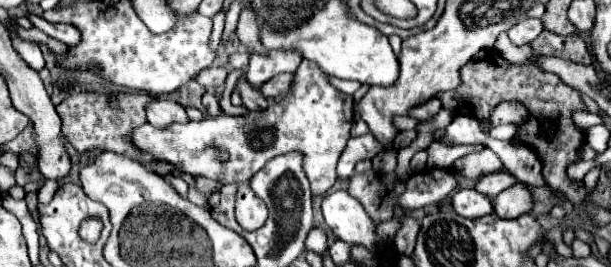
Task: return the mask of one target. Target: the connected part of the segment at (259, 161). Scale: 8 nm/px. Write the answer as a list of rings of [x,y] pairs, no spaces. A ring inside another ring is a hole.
[[[304,59],[294,73],[288,93],[266,111],[248,111],[238,117],[206,117],[200,123],[176,123],[164,131],[146,123],[134,131],[132,139],[142,151],[148,151],[158,159],[166,159],[176,167],[184,167],[190,175],[214,179],[222,185],[236,185],[236,221],[242,229],[254,231],[260,229],[269,216],[265,203],[250,189],[250,179],[254,173],[258,173],[270,159],[288,151],[298,151],[304,155],[302,169],[310,181],[312,195],[326,195],[336,183],[336,163],[350,139],[352,117],[352,97],[332,87],[328,75],[318,67],[318,63]],[[220,151],[228,153],[226,163],[218,161]]]

